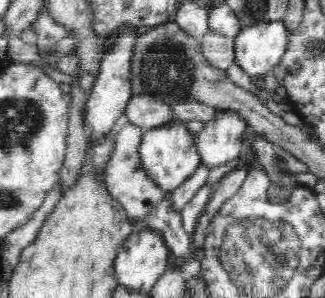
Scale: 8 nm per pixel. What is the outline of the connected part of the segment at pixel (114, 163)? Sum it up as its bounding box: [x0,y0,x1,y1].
[103,123,164,231]

